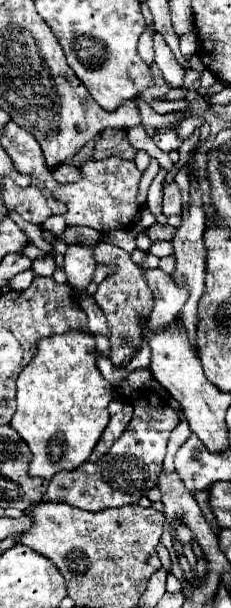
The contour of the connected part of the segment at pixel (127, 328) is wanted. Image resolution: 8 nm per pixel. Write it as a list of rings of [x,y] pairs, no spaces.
[[[100,241],[94,247],[94,255],[96,255],[98,263],[114,263],[118,267],[118,271],[114,275],[106,277],[98,285],[98,289],[94,293],[94,299],[100,305],[100,309],[104,311],[108,327],[110,327],[110,337],[108,337],[108,341],[110,341],[110,361],[112,361],[114,367],[124,367],[132,361],[132,357],[142,347],[142,329],[140,329],[138,321],[142,317],[148,319],[148,315],[154,309],[154,297],[152,297],[152,291],[146,285],[146,279],[144,279],[142,271],[134,265],[134,261],[130,259],[130,255],[126,251],[116,249],[116,245],[110,245],[106,241]]]

